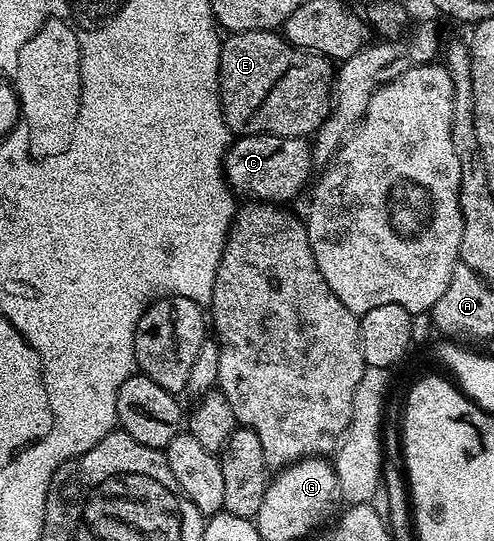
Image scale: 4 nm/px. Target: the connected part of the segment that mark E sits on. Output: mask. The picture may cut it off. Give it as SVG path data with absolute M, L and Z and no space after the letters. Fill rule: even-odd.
M272 29L230 32L221 42L221 109L229 109L225 122L234 134L270 133L280 137L316 134L329 115L334 80L330 58L298 49ZM253 105L261 105L261 113L253 113Z

